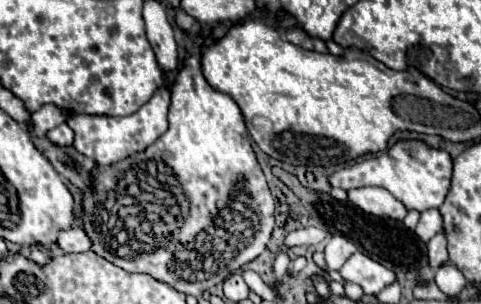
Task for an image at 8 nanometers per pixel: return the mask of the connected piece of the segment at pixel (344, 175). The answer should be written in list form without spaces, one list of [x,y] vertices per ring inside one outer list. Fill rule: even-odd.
[[[399,141],[385,153],[379,153],[375,159],[369,159],[365,163],[357,163],[353,167],[341,169],[331,175],[331,185],[341,187],[345,191],[357,189],[357,187],[383,187],[389,193],[393,193],[407,209],[425,211],[431,207],[441,207],[449,183],[451,183],[451,157],[445,151],[431,149],[421,141]]]

